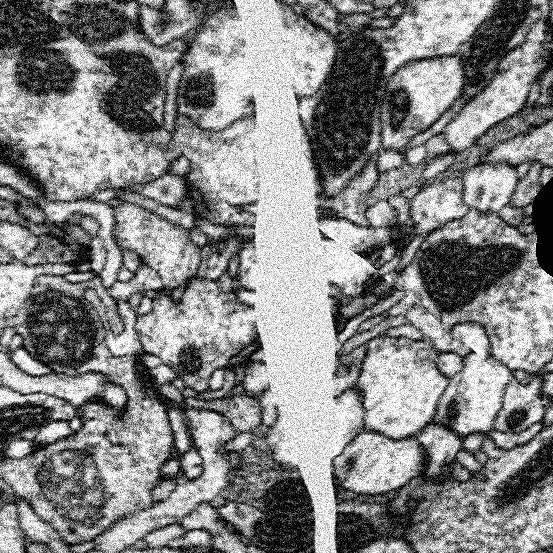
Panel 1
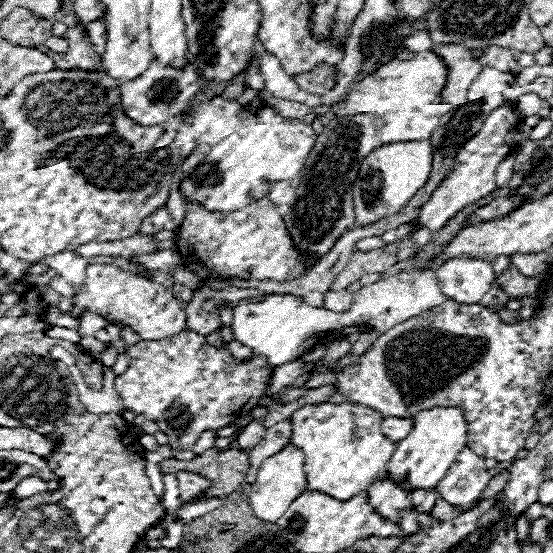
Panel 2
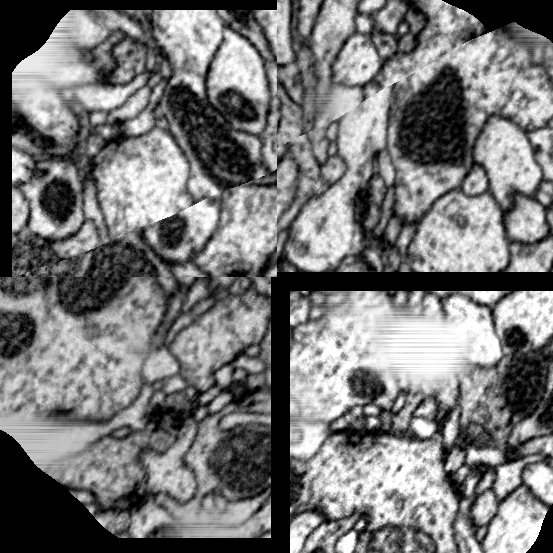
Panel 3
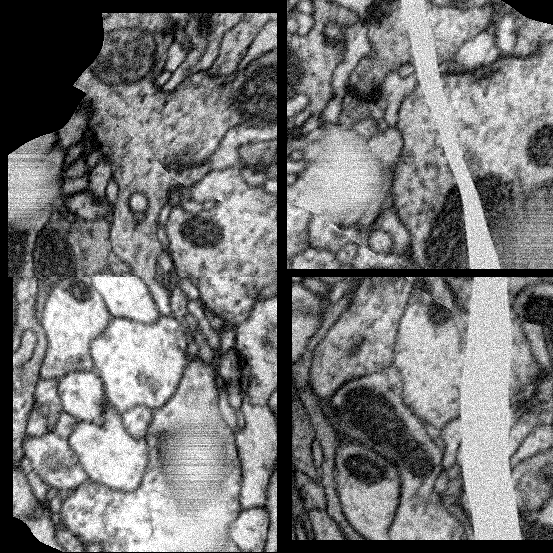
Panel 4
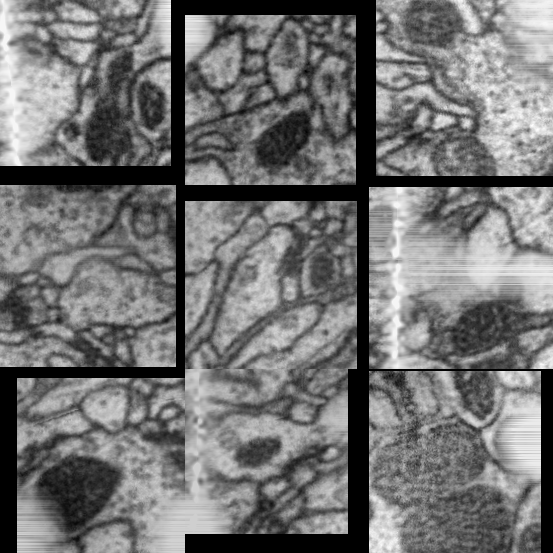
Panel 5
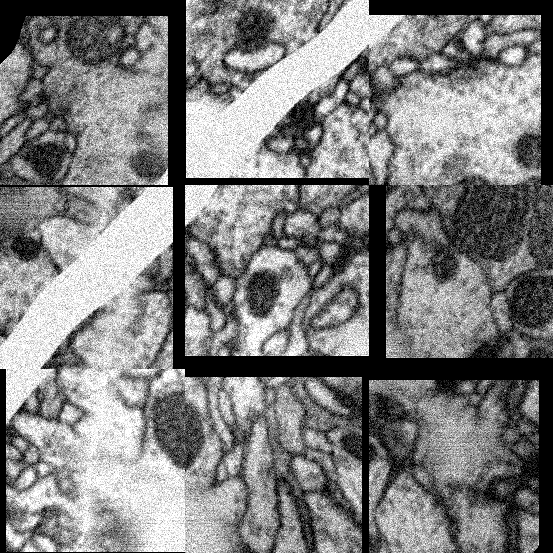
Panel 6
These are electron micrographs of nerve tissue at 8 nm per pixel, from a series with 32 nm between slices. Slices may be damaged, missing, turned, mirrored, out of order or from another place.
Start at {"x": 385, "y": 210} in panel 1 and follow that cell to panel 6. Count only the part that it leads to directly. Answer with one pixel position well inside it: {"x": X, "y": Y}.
{"x": 272, "y": 349}

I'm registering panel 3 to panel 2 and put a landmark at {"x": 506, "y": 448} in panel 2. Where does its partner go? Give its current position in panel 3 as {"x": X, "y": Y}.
{"x": 550, "y": 100}

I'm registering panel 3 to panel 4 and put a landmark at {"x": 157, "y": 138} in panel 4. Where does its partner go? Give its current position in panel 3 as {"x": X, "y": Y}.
{"x": 374, "y": 466}

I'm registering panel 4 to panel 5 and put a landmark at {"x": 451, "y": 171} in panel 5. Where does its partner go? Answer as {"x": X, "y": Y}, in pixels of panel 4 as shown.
{"x": 125, "y": 41}

